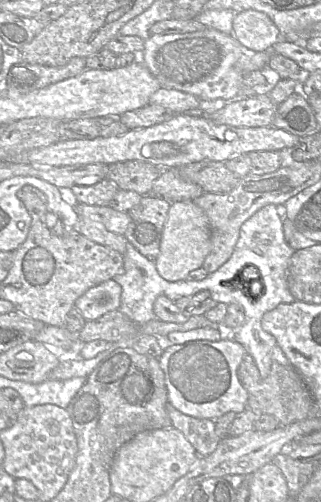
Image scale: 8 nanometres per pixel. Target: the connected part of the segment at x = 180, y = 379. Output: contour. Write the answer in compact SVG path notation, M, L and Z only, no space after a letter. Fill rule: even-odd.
M232 338L167 345L159 364L165 375L168 402L198 419L215 420L228 412L241 413L247 408L249 394L238 378L238 368L246 354L244 346Z

